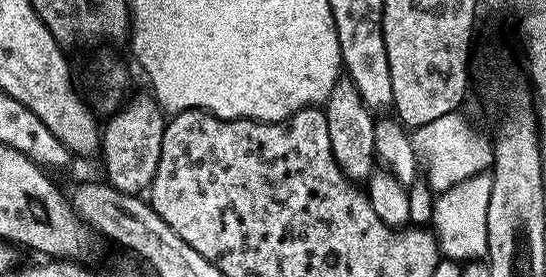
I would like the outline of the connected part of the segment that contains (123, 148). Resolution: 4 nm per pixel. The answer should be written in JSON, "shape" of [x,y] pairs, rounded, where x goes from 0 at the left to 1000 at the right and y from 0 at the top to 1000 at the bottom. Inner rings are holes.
{"shape":[[[273,339],[245,354],[227,401],[216,404],[187,473],[183,560],[190,567],[196,664],[223,697],[251,708],[266,693],[293,588],[293,542],[304,469],[297,386]]]}

